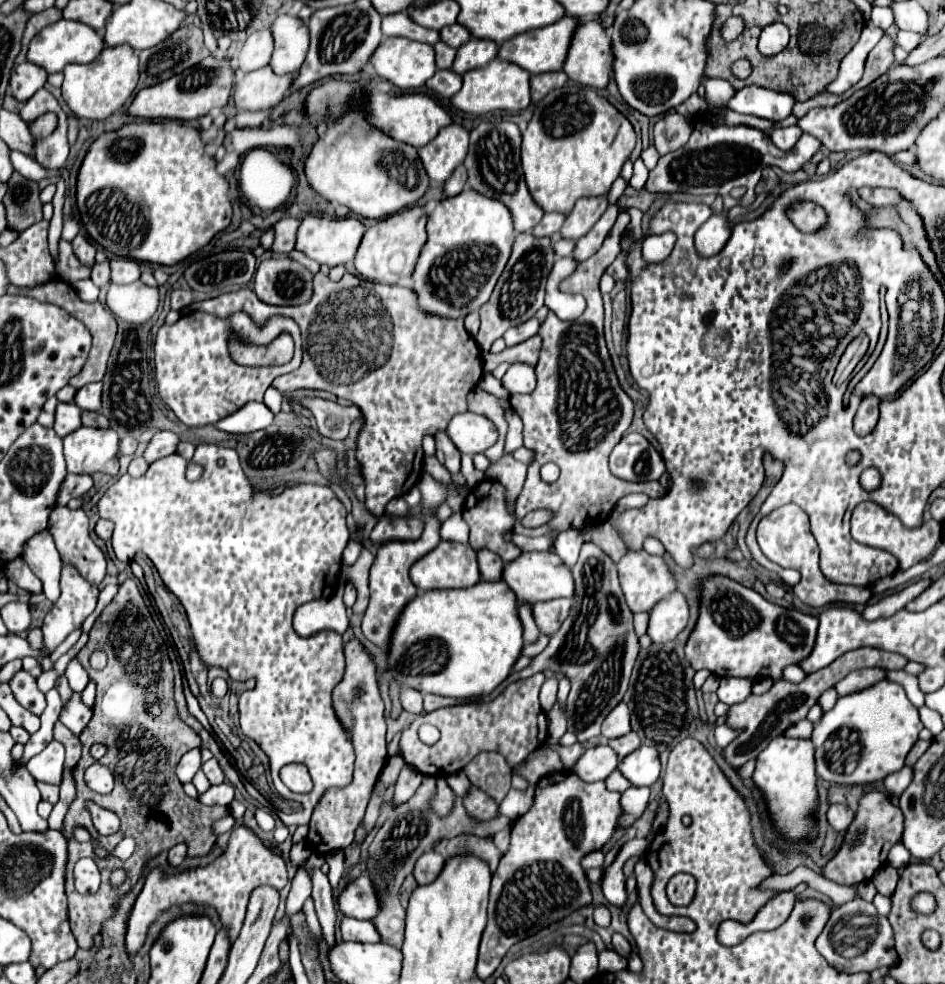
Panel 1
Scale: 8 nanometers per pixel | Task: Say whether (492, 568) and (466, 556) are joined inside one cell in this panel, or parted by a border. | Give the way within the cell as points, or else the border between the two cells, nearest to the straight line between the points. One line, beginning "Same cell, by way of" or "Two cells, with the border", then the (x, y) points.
Two cells, with the border (477, 550), (477, 560), (481, 580)

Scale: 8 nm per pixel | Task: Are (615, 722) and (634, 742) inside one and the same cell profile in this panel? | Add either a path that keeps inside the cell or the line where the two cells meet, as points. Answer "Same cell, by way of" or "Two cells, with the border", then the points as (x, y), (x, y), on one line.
Two cells, with the border (608, 742), (609, 740), (622, 738), (622, 735), (630, 734), (631, 731)

